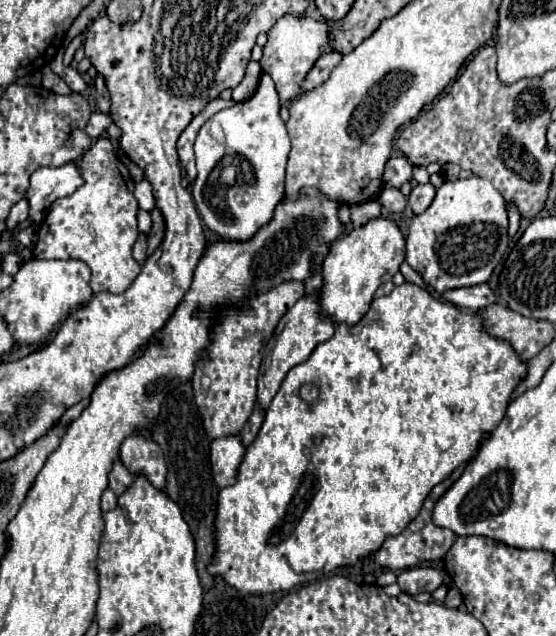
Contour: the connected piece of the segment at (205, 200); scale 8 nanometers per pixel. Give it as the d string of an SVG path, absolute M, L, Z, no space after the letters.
M264 73L254 97L216 113L196 137L198 177L192 185L192 195L202 221L218 239L236 243L252 239L260 227L272 221L282 201L290 139L278 111L280 101L274 81Z

